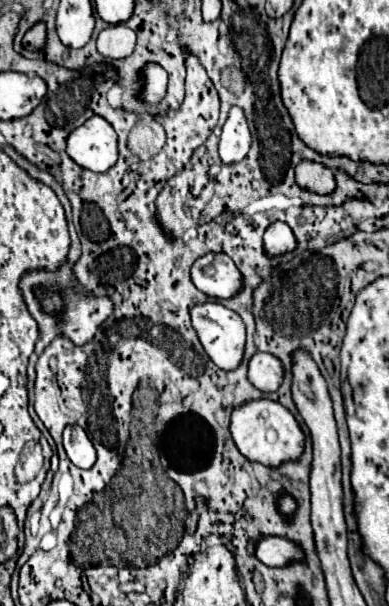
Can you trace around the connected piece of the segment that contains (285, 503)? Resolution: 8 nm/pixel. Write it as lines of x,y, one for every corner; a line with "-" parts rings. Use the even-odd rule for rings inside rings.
281,494
281,496
279,496
279,510
281,510
287,518
293,516
295,508
297,508
297,502
295,502
289,494

